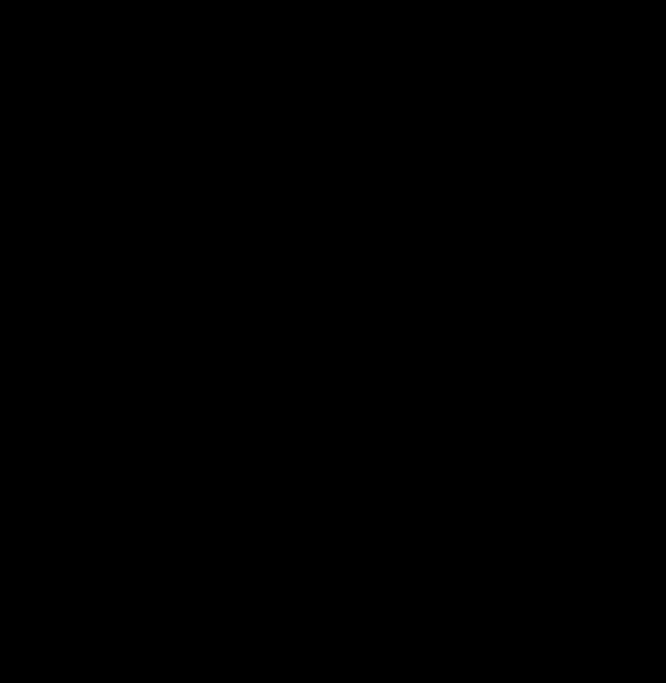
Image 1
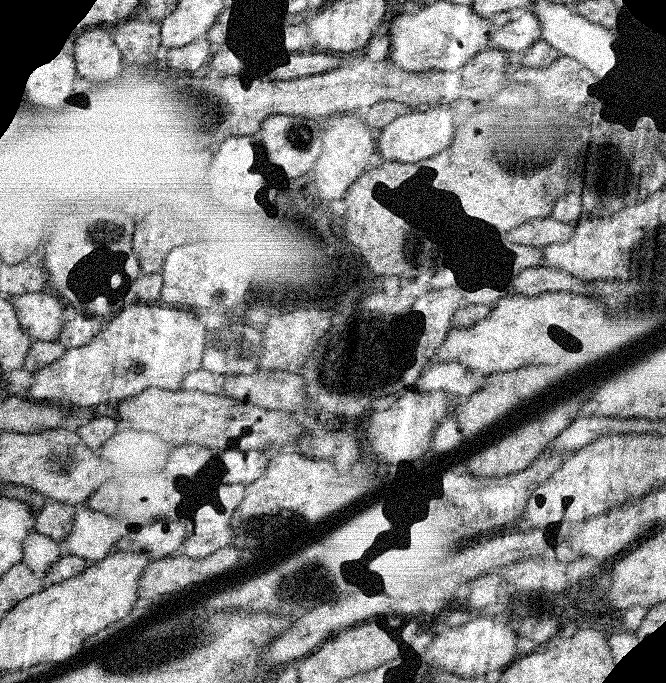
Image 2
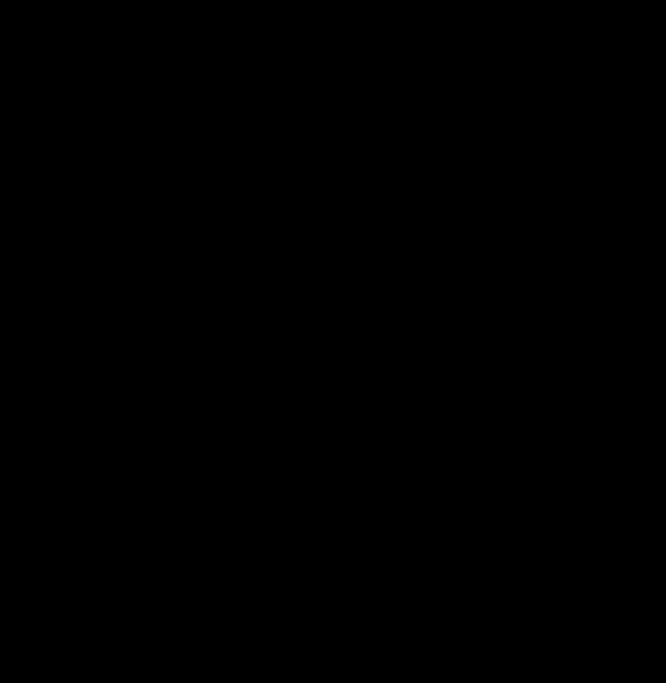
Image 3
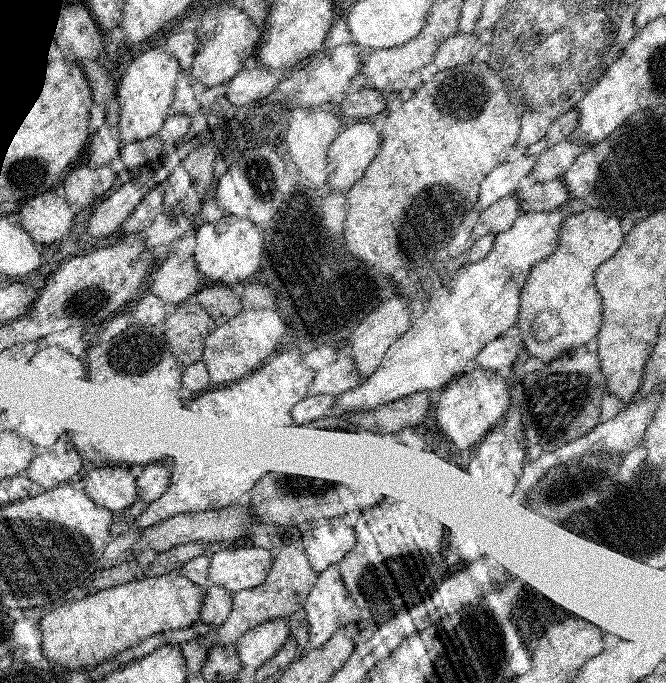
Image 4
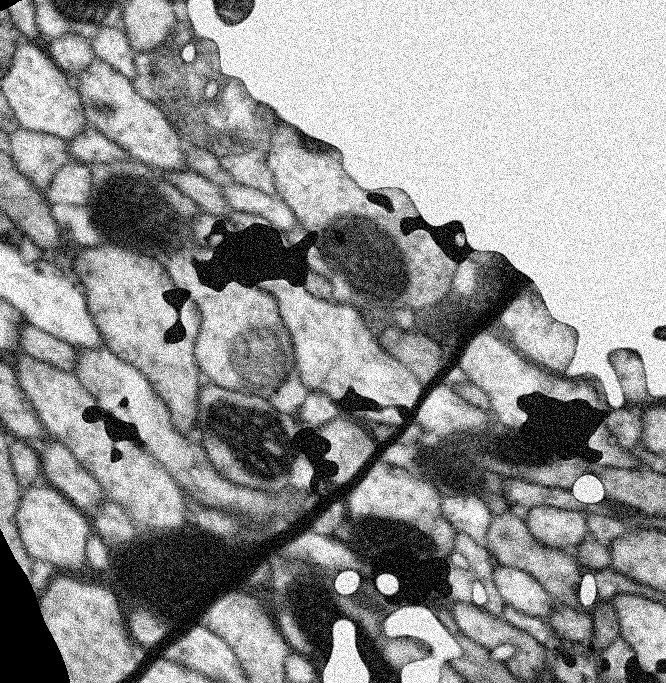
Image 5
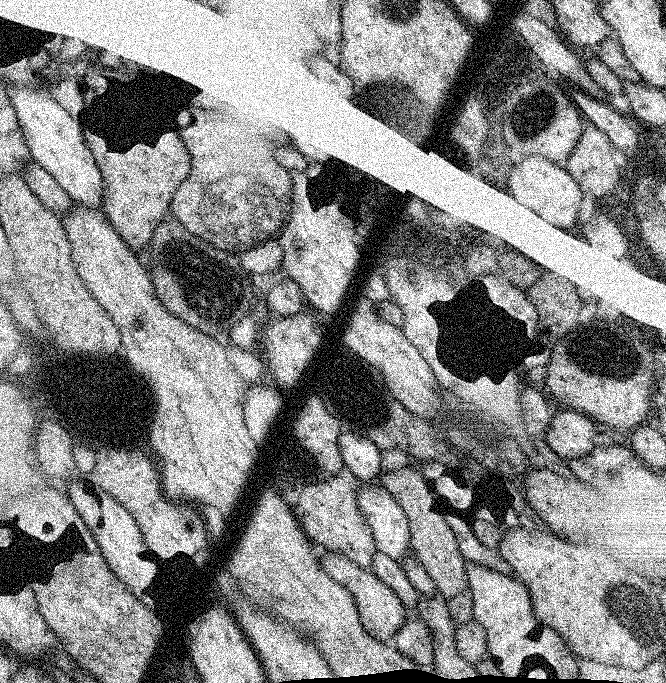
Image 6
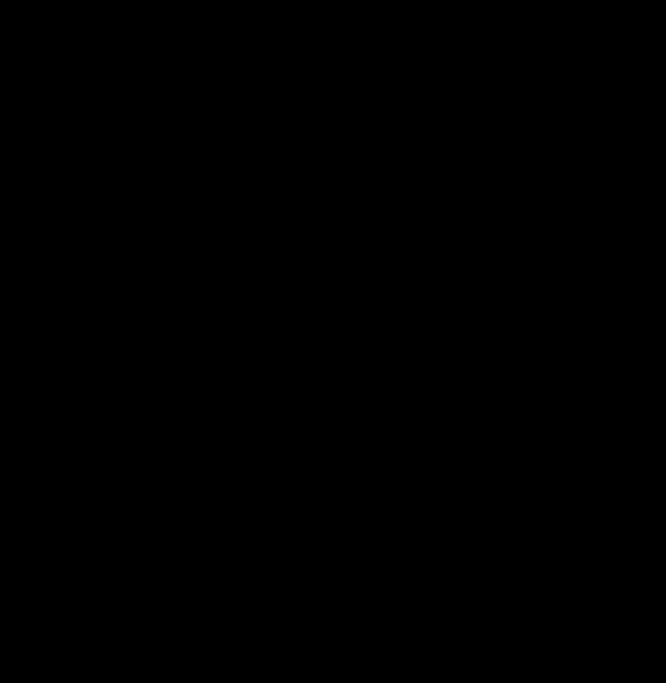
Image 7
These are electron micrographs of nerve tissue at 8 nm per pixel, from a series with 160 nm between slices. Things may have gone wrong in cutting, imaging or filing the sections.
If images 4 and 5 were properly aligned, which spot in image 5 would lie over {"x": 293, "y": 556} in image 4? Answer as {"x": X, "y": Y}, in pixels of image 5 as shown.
{"x": 503, "y": 512}

